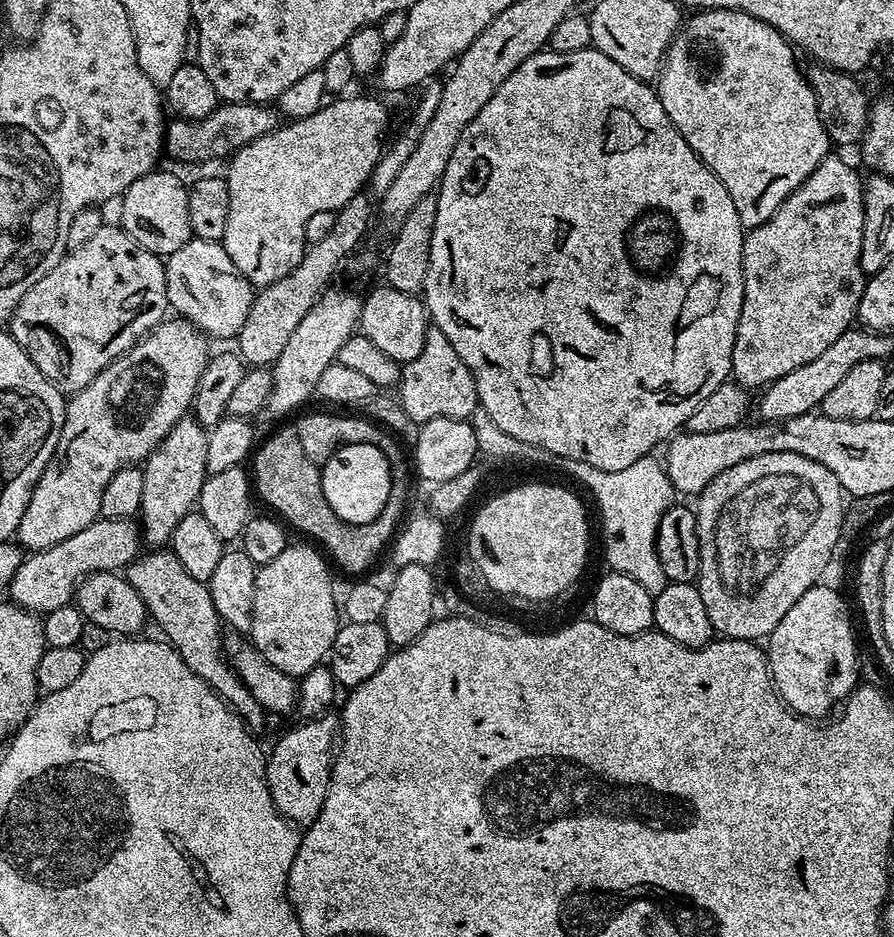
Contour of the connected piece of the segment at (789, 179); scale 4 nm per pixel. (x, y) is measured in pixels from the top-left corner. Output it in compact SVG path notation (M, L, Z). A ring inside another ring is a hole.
M721 8L696 10L689 16L692 17L689 20L687 17L676 29L676 36L670 42L664 62L660 65L660 74L654 84L656 96L662 102L662 110L666 110L670 122L680 131L682 138L694 150L694 154L718 177L722 186L726 186L726 194L730 194L730 202L734 202L734 210L738 210L738 218L744 229L757 228L762 226L762 222L769 220L778 210L778 206L782 206L782 202L786 202L786 198L790 198L790 194L794 194L794 190L798 190L798 186L802 186L802 182L806 182L806 178L810 178L810 174L814 174L819 164L830 155L828 131L824 129L824 123L820 117L816 91L812 89L809 77L805 73L804 76L800 73L800 68L796 65L797 53L793 45L774 26L750 14Z

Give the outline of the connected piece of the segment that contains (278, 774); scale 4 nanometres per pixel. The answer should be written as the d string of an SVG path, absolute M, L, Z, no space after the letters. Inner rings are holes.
M329 710L323 716L305 719L304 724L292 728L267 753L266 786L274 806L294 826L314 823L326 802L328 788L332 785L334 749L338 744L338 716Z

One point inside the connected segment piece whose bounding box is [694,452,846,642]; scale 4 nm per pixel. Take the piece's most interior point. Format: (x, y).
(749, 512)

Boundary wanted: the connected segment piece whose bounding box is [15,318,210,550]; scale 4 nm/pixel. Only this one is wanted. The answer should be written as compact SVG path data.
M165 318L161 320L160 325L146 333L133 348L126 350L126 354L122 354L114 362L110 362L110 366L106 366L106 370L102 370L98 374L98 378L94 378L94 382L87 384L81 392L75 393L67 401L64 409L64 425L62 426L62 434L58 438L58 446L54 450L54 454L50 458L46 470L38 478L38 482L34 487L32 487L32 497L22 514L22 522L16 528L15 539L18 541L21 549L39 550L54 546L58 542L66 542L66 538L70 538L70 534L78 534L78 530L86 530L86 526L90 526L98 519L100 516L100 507L102 506L102 490L106 490L106 486L112 481L116 471L119 468L139 465L141 462L147 460L149 454L160 445L162 438L166 438L166 434L170 434L172 427L191 409L192 399L196 397L198 378L202 378L202 370L206 370L206 366L208 365L210 355L208 344L210 344L209 337L205 336L200 329L192 325L189 320L183 318Z

